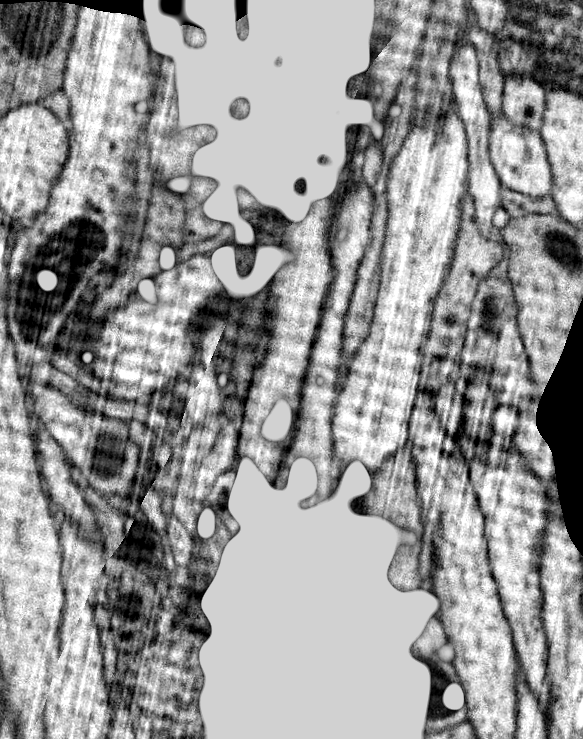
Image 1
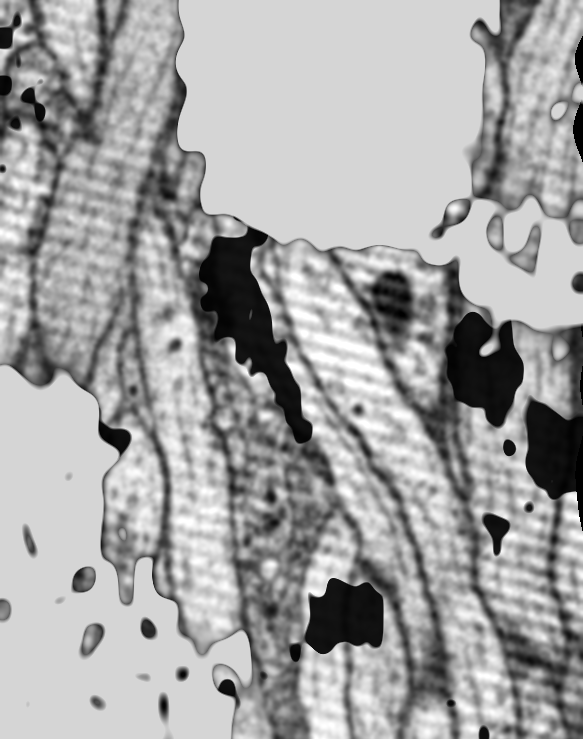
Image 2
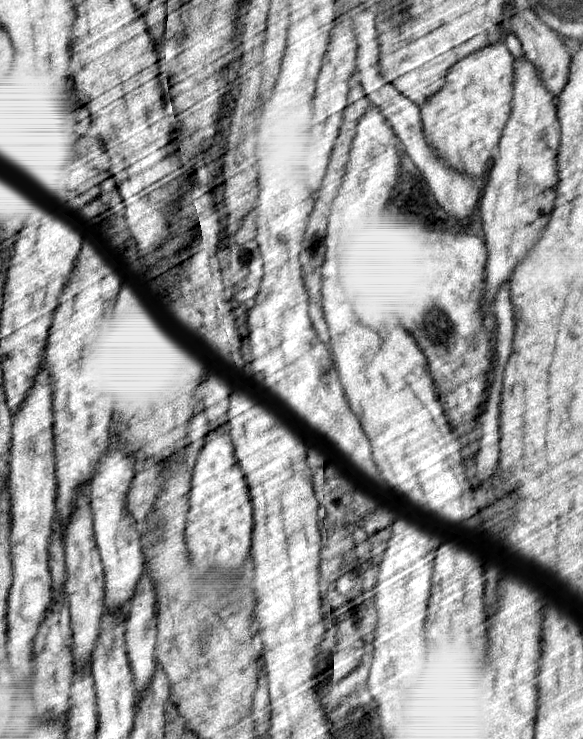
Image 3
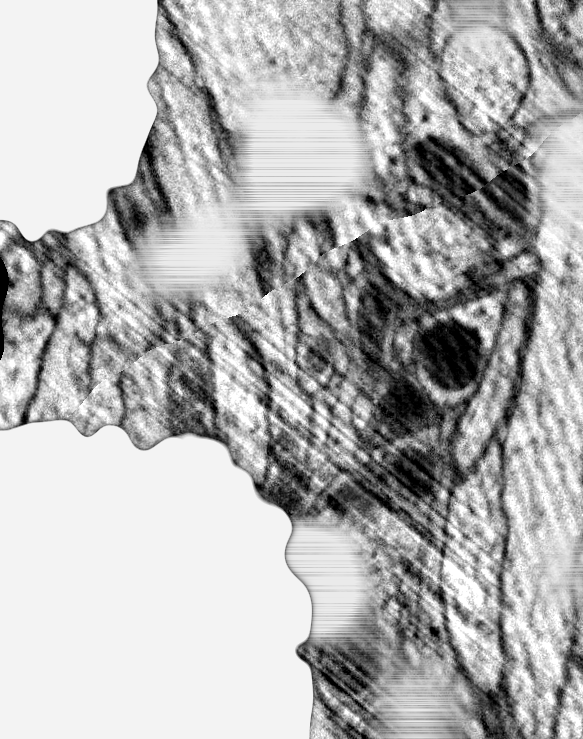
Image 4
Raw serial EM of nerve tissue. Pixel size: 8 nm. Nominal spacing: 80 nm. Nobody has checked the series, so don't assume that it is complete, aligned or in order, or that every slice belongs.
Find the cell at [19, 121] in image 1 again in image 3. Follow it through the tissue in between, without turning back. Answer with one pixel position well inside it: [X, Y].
[461, 125]

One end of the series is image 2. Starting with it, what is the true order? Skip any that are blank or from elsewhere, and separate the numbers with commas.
2, 3, 4, 1

